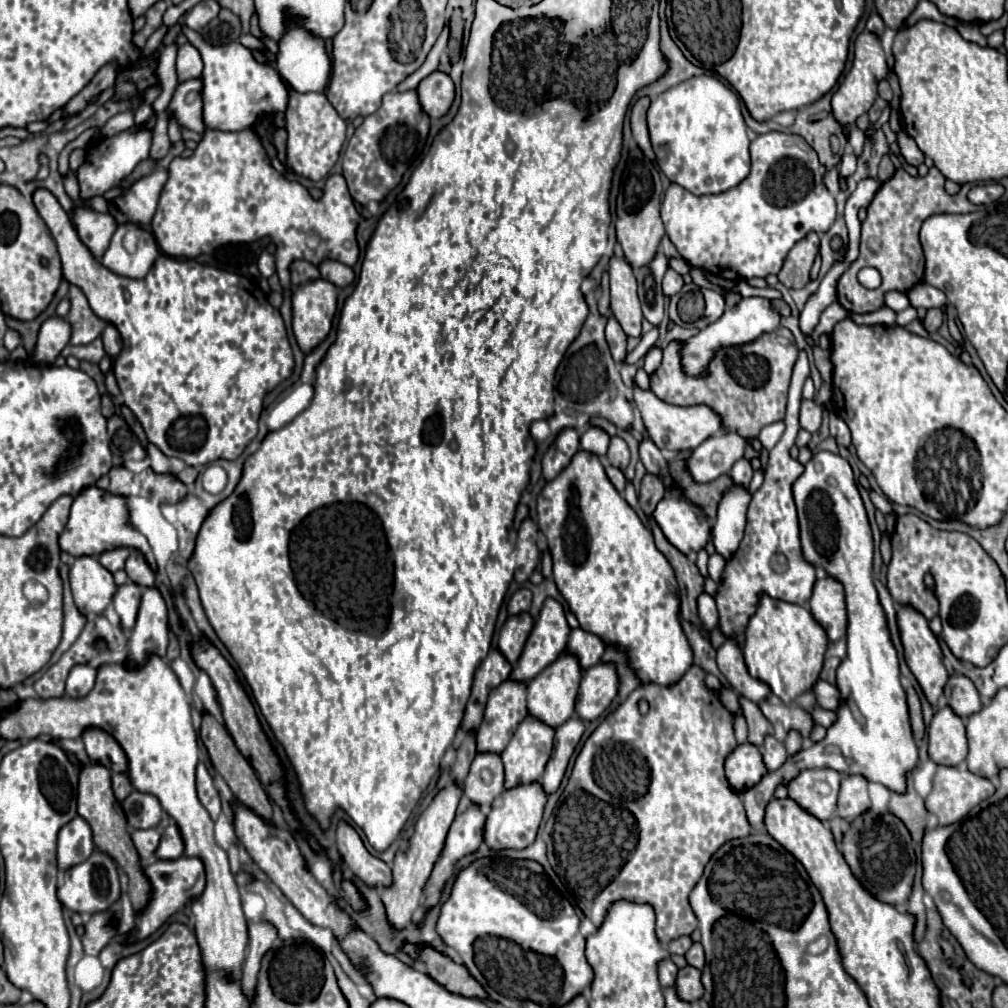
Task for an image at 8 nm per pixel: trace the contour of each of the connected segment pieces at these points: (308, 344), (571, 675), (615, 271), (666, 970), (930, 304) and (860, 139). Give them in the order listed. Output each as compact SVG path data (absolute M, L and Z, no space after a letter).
M318 279L294 289L292 327L296 341L304 353L316 349L330 335L336 309L338 293L330 281Z
M564 651L552 665L548 665L538 677L528 683L528 713L550 727L558 727L574 715L574 701L582 679L582 667L576 655Z
M614 255L610 259L610 309L630 337L642 335L642 309L638 301L638 283L632 265L626 257Z
M662 959L662 961L658 963L658 981L660 981L660 985L662 985L662 987L674 985L676 971L678 971L678 967L676 967L670 959Z
M924 282L914 286L907 293L907 296L911 306L915 308L942 308L946 305L946 295L939 289Z
M853 125L850 129L848 137L848 143L853 148L856 156L859 156L864 148L865 135L856 125Z

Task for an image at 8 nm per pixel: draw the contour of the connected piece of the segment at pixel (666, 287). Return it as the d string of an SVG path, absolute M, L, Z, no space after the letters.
M668 269L666 275L664 275L664 281L662 281L662 293L664 293L664 297L676 295L682 289L682 285L684 285L682 277L674 269Z

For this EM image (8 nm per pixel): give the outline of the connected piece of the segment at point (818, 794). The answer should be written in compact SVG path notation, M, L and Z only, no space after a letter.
M804 769L788 785L788 797L820 821L828 821L836 811L836 797L842 775L834 769Z

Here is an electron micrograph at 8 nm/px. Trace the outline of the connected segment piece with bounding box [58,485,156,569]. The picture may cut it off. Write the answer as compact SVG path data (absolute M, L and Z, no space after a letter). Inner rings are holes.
M94 485L86 487L72 503L68 525L64 527L64 531L58 539L60 549L74 557L80 557L80 555L98 555L106 549L116 549L116 547L132 547L132 549L140 549L146 555L146 559L150 561L152 569L156 569L154 555L150 553L150 545L148 545L146 537L142 537L142 533L138 533L126 517L124 501L126 501L124 497L114 497ZM72 527L76 527L82 535L72 535Z

